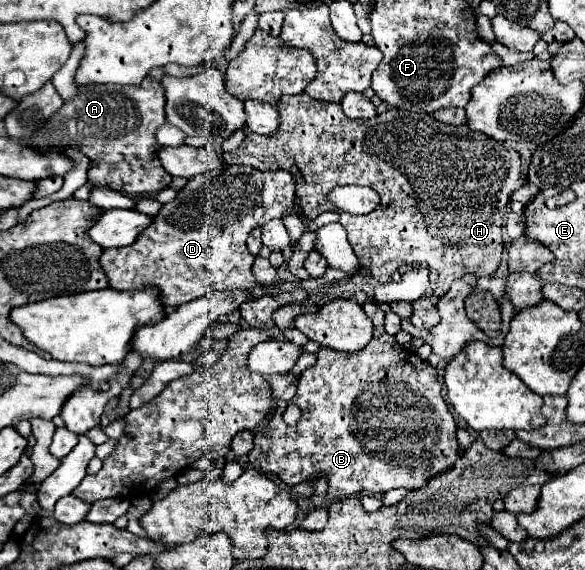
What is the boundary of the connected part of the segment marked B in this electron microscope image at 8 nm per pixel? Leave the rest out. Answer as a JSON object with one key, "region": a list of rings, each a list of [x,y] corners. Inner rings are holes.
{"region":[[[367,301],[363,309],[375,325],[375,335],[369,345],[363,351],[347,355],[321,349],[317,353],[317,365],[301,373],[297,393],[291,399],[301,409],[299,421],[295,425],[287,425],[283,421],[287,403],[277,401],[277,409],[267,423],[267,429],[263,427],[255,433],[255,447],[247,455],[249,463],[263,473],[269,471],[277,475],[289,487],[307,481],[313,473],[317,473],[319,477],[329,477],[331,499],[343,499],[361,491],[385,493],[397,487],[415,491],[425,487],[431,477],[451,469],[461,457],[455,437],[457,425],[441,395],[437,369],[423,361],[417,353],[401,347],[395,337],[383,329],[385,311],[375,301]]]}

